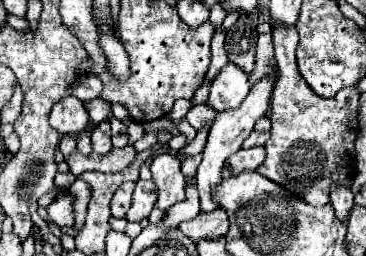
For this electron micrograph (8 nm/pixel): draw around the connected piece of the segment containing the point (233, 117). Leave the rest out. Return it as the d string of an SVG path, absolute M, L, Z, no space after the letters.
M264 76L254 84L254 88L250 90L250 94L246 96L246 100L242 102L240 108L228 110L228 112L220 112L216 116L216 120L214 120L214 124L210 128L208 140L206 140L206 148L202 152L204 158L202 158L202 162L198 166L198 174L196 174L196 184L198 184L198 192L200 192L200 206L202 206L204 214L210 214L210 212L214 212L218 208L218 204L212 200L212 186L222 182L222 168L224 168L226 158L230 154L234 154L236 150L240 150L242 142L252 132L254 122L266 114L268 104L270 104L270 96L272 96L272 88L274 88L272 76Z

